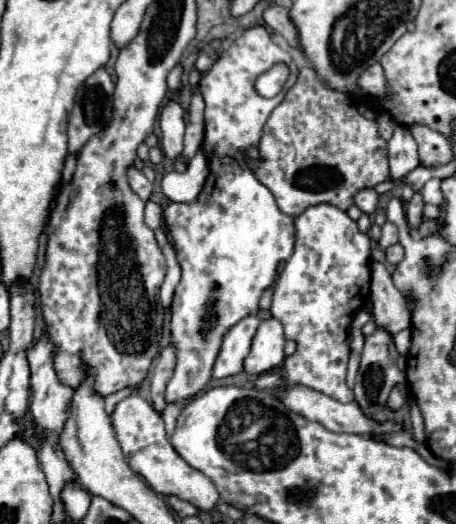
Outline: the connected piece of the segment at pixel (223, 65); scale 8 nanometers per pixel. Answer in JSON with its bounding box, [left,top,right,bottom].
[165,25,297,403]

